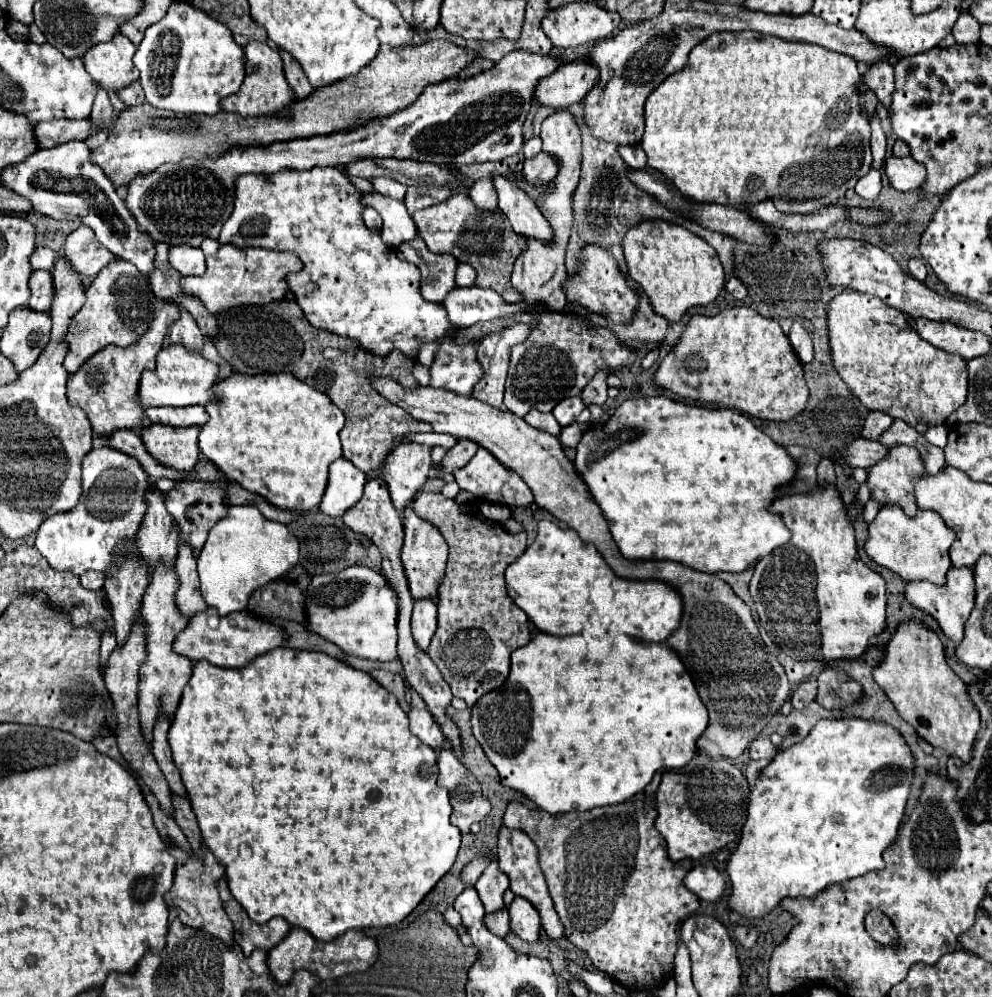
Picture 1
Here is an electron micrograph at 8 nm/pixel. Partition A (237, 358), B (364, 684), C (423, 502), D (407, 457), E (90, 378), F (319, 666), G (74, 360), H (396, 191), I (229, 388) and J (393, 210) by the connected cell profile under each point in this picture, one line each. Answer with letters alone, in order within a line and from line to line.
A
B F
C
D
E
G
H
I
J

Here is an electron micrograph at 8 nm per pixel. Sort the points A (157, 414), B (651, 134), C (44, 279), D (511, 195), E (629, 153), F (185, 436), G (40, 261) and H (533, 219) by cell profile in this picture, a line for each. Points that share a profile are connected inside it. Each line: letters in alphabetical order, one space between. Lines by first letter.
A
B
C
D H
E
F
G

